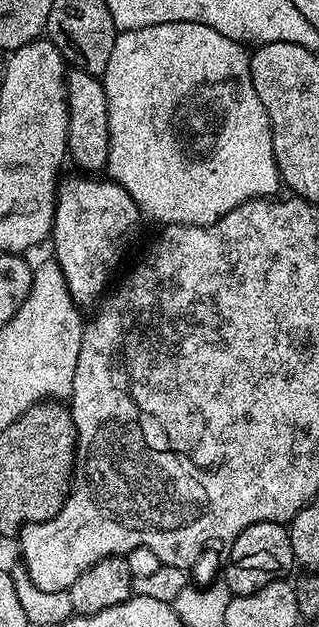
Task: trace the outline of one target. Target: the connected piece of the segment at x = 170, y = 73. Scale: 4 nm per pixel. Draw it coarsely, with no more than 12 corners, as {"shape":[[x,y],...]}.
{"shape":[[119,31],[105,171],[159,225],[279,195],[247,49]]}

